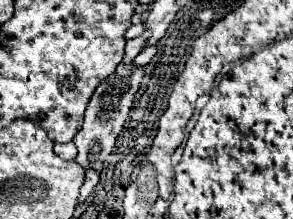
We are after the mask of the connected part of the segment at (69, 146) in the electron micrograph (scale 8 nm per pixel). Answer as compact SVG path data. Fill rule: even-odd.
M56 143L54 145L54 153L56 155L60 155L62 159L66 159L66 161L74 161L74 157L76 157L76 145L74 143Z

